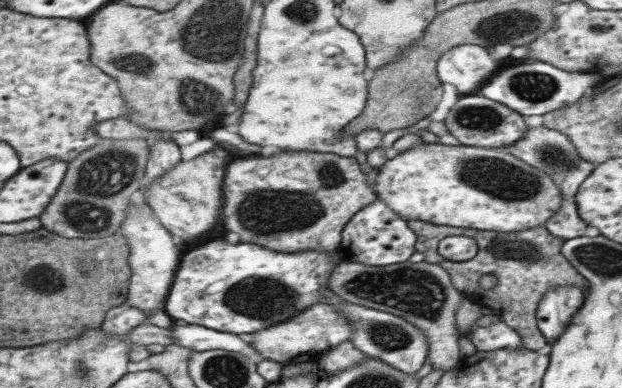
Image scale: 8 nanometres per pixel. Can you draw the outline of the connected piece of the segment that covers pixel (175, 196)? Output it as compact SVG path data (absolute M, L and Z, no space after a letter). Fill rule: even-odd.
M211 149L210 153L204 152L188 161L180 160L174 168L150 184L150 187L144 188L144 203L176 243L192 243L196 239L202 239L208 231L212 231L212 227L221 224L220 211L224 211L224 159L226 155L222 151Z

